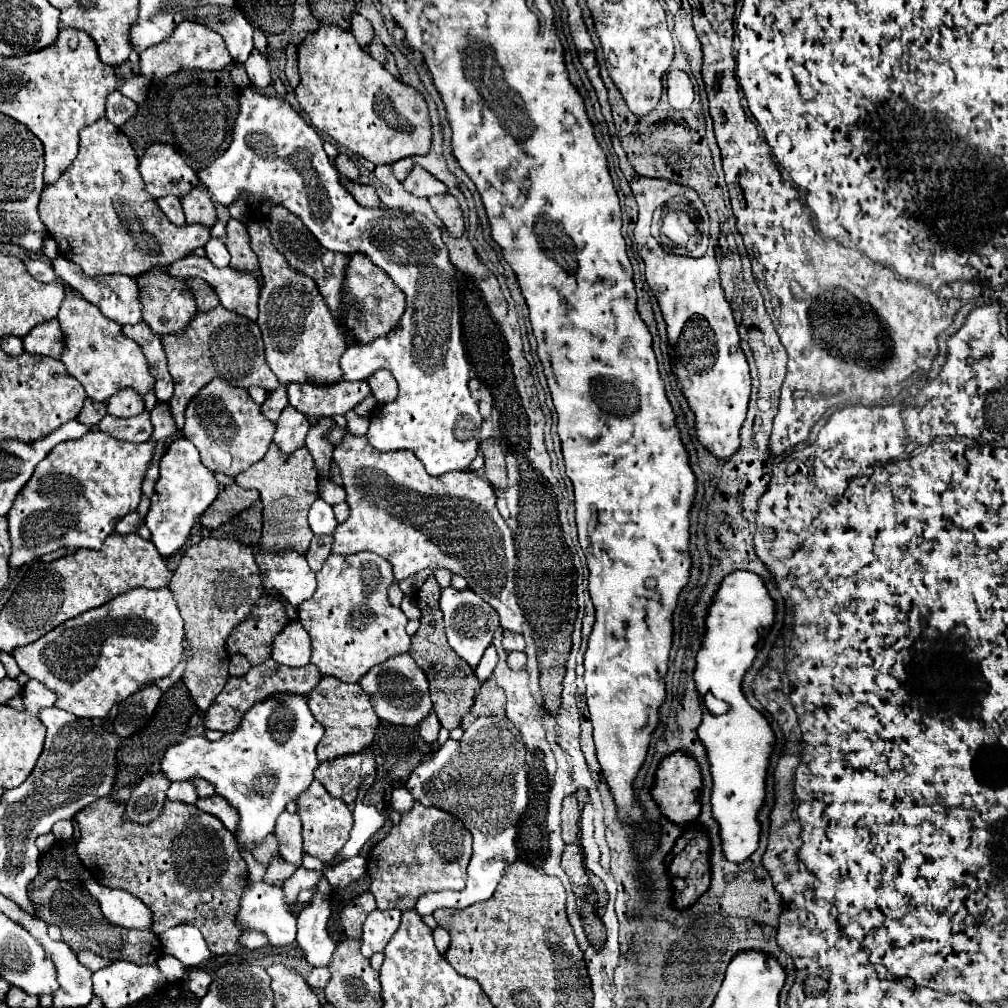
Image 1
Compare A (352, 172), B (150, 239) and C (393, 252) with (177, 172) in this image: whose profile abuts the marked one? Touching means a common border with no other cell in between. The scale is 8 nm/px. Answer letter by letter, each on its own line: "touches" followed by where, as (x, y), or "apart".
A: apart
B: touches (144, 182)
C: touches (199, 179)

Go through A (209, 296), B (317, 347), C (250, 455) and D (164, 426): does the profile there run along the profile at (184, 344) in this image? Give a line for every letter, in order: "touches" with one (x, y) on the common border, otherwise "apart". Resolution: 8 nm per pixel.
A: touches (209, 310)
B: touches (265, 355)
C: touches (203, 387)
D: touches (172, 417)

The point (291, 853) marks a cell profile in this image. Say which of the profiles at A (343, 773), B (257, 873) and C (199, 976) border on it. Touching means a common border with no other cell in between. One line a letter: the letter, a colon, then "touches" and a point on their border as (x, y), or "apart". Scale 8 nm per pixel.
A: apart
B: apart
C: apart

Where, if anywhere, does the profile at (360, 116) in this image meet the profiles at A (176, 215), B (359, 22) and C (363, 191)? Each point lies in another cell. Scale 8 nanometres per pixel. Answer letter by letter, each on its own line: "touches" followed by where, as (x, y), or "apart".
A: apart
B: touches (356, 40)
C: apart

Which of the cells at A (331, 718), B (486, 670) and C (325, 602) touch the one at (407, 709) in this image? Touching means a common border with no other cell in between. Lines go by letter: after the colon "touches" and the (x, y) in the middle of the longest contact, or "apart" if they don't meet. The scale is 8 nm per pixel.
A: touches (369, 700)
B: apart
C: touches (382, 663)

